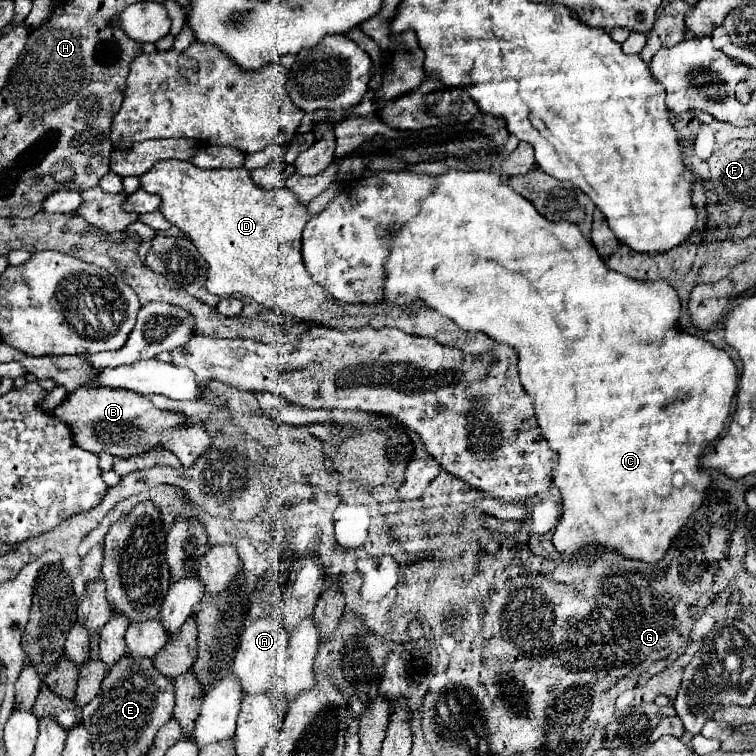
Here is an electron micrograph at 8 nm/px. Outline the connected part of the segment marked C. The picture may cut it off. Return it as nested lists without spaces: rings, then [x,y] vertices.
[[[448,170],[446,174],[436,176],[436,182],[438,186],[432,192],[432,196],[424,200],[420,214],[414,216],[408,224],[404,224],[404,228],[392,230],[392,242],[390,242],[392,248],[388,260],[384,298],[388,302],[396,302],[402,306],[422,302],[424,306],[454,320],[462,330],[484,332],[496,342],[504,342],[518,352],[520,380],[526,392],[534,396],[536,420],[544,432],[544,438],[548,440],[550,448],[558,452],[558,468],[554,472],[554,484],[562,494],[562,516],[556,524],[552,542],[554,548],[560,552],[560,556],[572,558],[590,546],[592,548],[602,546],[606,550],[618,552],[628,560],[638,560],[646,564],[660,562],[666,556],[672,540],[686,526],[688,518],[704,504],[706,490],[712,484],[712,476],[700,470],[700,454],[714,438],[718,438],[718,434],[724,430],[726,418],[730,416],[732,396],[738,386],[738,370],[734,360],[724,350],[714,348],[708,340],[692,336],[690,332],[678,328],[682,304],[676,290],[666,280],[658,280],[656,284],[636,282],[628,280],[620,272],[608,270],[604,260],[592,246],[592,242],[580,234],[574,222],[546,220],[524,196],[514,192],[500,174],[482,170],[480,172]]]

